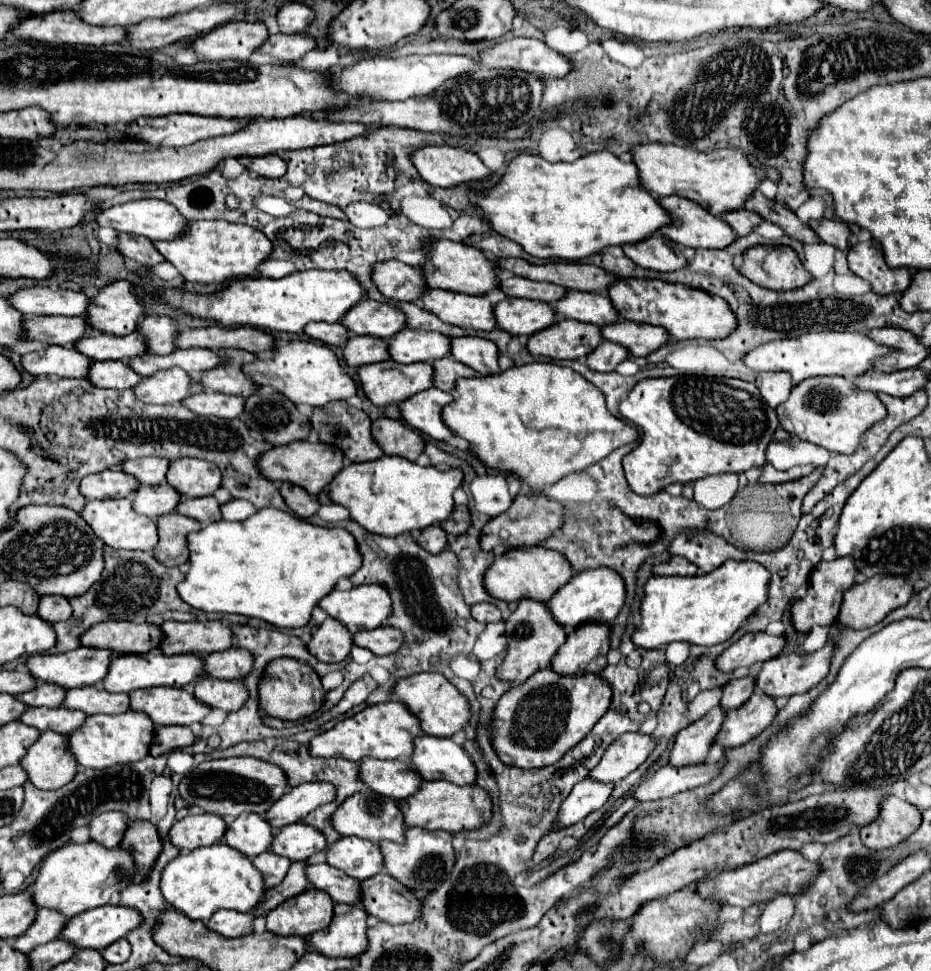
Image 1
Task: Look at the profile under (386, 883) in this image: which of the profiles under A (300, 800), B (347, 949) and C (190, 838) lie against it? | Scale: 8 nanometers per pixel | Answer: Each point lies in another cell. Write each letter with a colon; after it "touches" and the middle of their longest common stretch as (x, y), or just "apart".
A: apart
B: touches (364, 909)
C: apart

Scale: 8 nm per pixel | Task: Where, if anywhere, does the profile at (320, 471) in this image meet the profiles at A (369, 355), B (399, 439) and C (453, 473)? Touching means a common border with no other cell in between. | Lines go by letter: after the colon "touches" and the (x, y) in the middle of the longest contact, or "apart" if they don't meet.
A: apart
B: apart
C: touches (335, 475)

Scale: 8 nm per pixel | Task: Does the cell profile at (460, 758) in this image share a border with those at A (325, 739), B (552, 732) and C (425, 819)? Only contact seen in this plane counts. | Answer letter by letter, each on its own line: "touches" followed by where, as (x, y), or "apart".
A: touches (413, 746)
B: apart
C: touches (450, 782)

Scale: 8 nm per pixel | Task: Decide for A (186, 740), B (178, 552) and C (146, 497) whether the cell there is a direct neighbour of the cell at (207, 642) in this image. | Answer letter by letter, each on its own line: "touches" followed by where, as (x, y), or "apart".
A: apart
B: apart
C: apart

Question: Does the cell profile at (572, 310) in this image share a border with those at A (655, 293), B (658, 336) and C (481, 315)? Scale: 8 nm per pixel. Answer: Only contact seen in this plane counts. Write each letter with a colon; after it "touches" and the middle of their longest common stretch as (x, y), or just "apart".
A: touches (615, 306)
B: touches (611, 324)
C: apart

